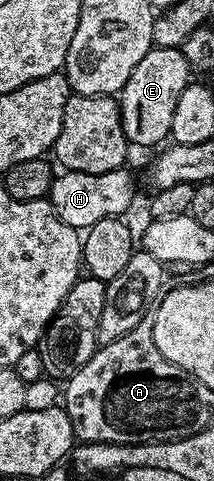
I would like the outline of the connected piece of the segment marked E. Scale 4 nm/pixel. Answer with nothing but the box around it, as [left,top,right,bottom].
[117,47,193,146]

